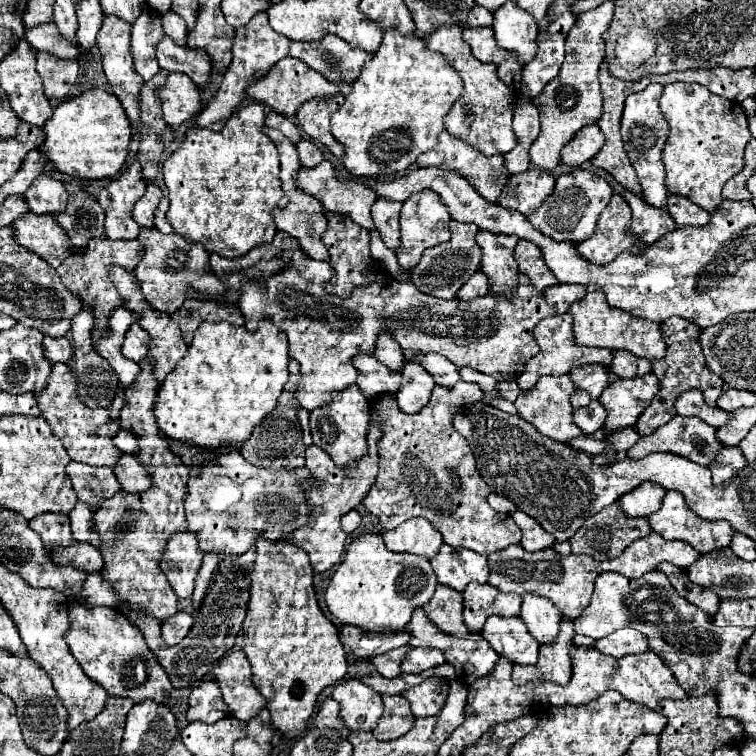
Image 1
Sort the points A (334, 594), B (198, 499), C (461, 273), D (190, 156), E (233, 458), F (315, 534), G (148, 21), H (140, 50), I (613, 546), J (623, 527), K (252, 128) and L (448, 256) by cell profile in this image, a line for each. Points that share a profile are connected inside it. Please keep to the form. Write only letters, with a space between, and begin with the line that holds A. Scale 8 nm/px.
A
B E
C L
D K
F
G H
I J

